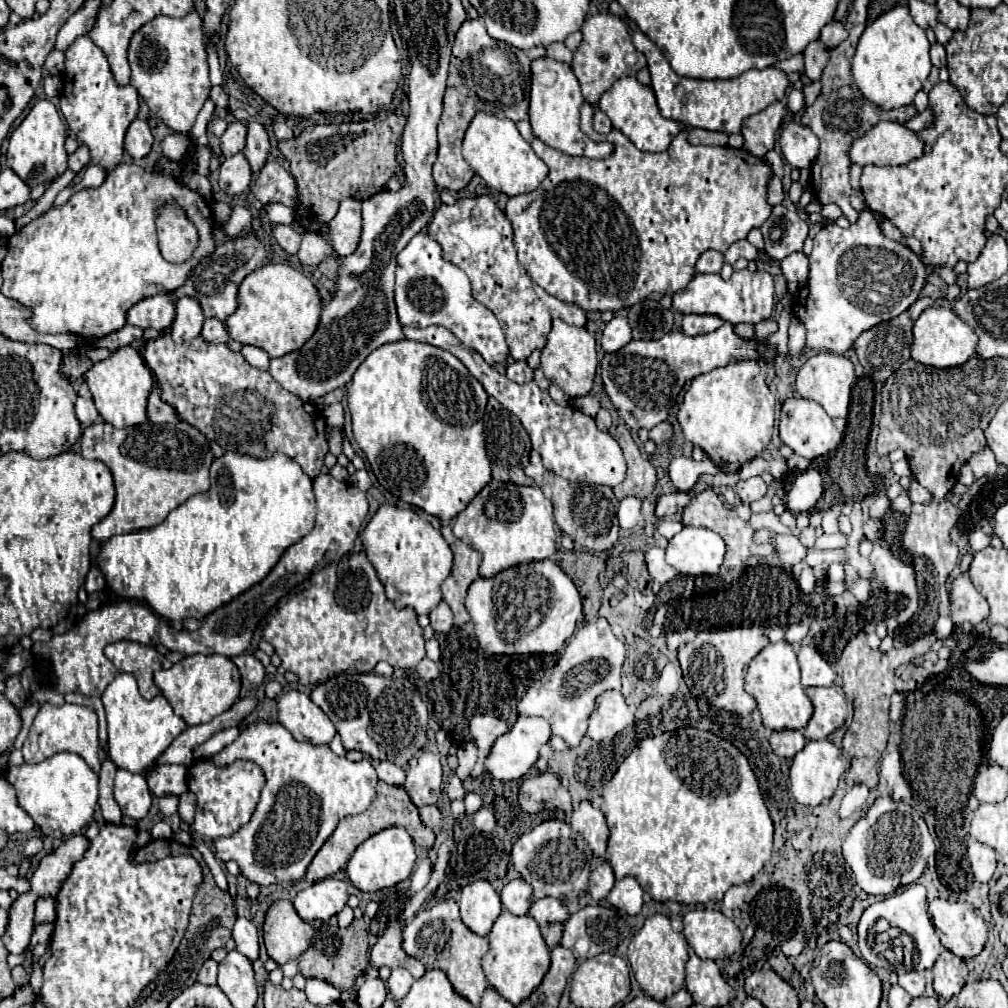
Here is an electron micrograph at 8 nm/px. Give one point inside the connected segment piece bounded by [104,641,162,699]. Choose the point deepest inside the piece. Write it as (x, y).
(140, 661)

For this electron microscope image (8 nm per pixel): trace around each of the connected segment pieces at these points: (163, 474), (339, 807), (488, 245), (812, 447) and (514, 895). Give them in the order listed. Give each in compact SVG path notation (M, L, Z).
M148 421L126 429L114 429L108 423L94 423L84 429L80 447L80 453L86 459L98 459L114 473L116 503L112 511L92 527L92 537L96 541L106 541L120 533L156 527L188 497L210 489L208 473L214 461L210 441L186 421Z
M254 721L246 725L238 739L232 745L226 745L216 757L212 757L212 763L216 767L228 767L234 761L252 761L256 763L266 779L266 785L262 789L262 795L258 799L256 811L252 819L242 825L234 835L214 839L214 851L216 859L220 861L236 861L240 867L240 873L248 879L258 883L260 887L268 887L274 883L284 883L284 881L300 881L312 863L314 855L320 851L320 847L326 843L326 839L334 833L336 825L340 819L356 813L364 813L372 799L376 797L376 783L378 775L376 769L368 759L360 763L352 763L346 757L338 757L332 753L328 745L314 747L310 743L298 743L286 727L280 723L270 723L270 721Z
M490 197L458 199L454 205L440 205L428 225L428 233L440 243L442 257L470 277L472 297L496 315L506 333L510 355L516 361L528 359L534 349L544 349L554 319L584 327L584 309L552 297L526 275L526 269L516 259L512 223Z
M792 397L792 399L786 399L784 405L782 405L780 439L796 455L812 461L812 459L820 457L820 455L828 455L830 451L834 451L842 441L842 433L834 427L832 419L828 417L828 413L818 403L802 399L802 397Z
M520 877L504 885L500 897L502 897L504 909L510 911L512 915L526 915L530 905L534 903L532 887L526 881L520 881Z

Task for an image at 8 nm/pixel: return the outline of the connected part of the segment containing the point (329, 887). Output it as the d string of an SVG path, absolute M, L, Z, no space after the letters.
M328 877L298 891L298 895L294 897L294 909L306 923L328 921L344 909L346 901L346 881Z

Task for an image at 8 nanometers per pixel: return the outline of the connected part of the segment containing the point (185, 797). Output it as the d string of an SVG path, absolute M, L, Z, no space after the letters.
M186 791L186 793L182 793L178 799L180 799L180 801L178 801L178 815L180 815L180 819L182 819L184 823L192 825L194 813L196 813L196 795L194 795L192 791Z

